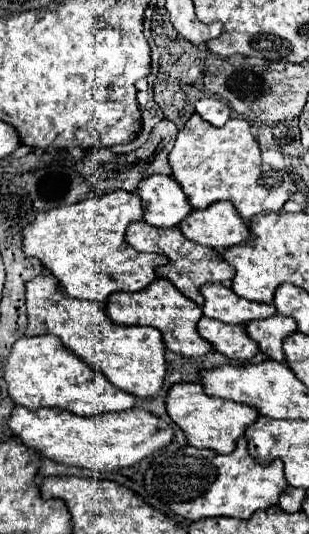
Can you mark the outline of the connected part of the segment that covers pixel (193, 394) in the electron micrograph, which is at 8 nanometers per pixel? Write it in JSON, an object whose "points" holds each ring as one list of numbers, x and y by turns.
{"points":[[175,384,171,386,165,408,169,418,183,430,189,444,195,448,207,448,215,450,219,454,229,454,235,448,237,438,245,432,245,428,259,416,257,410,251,406,241,406,237,402,211,398,203,392,201,384]]}

